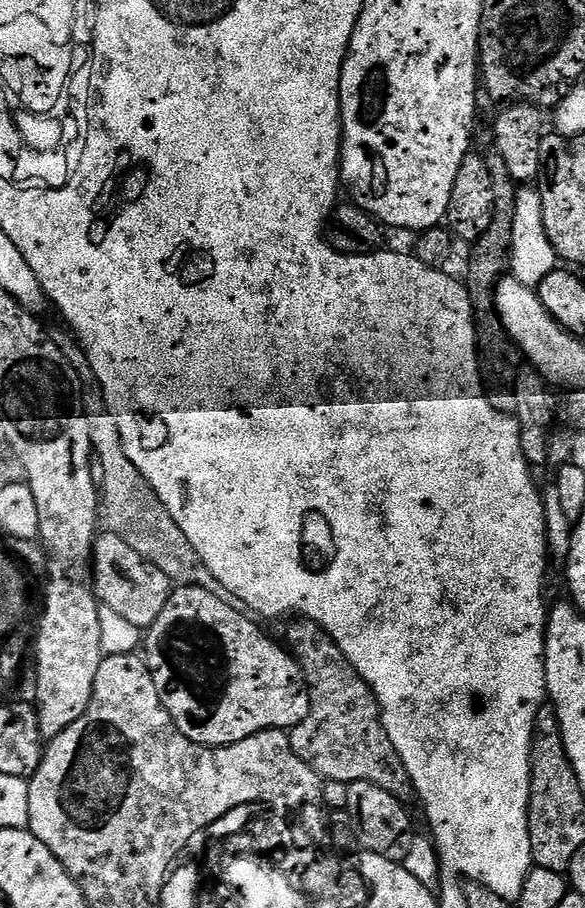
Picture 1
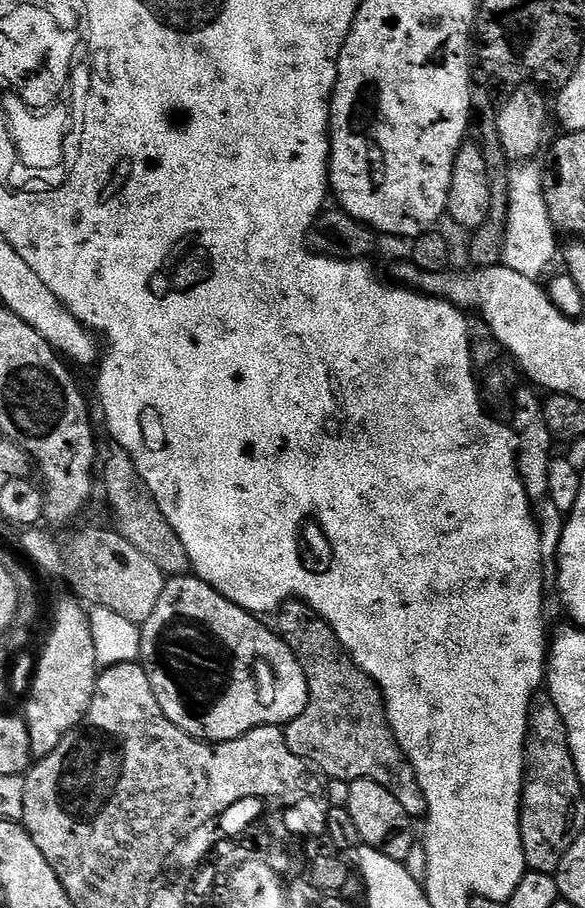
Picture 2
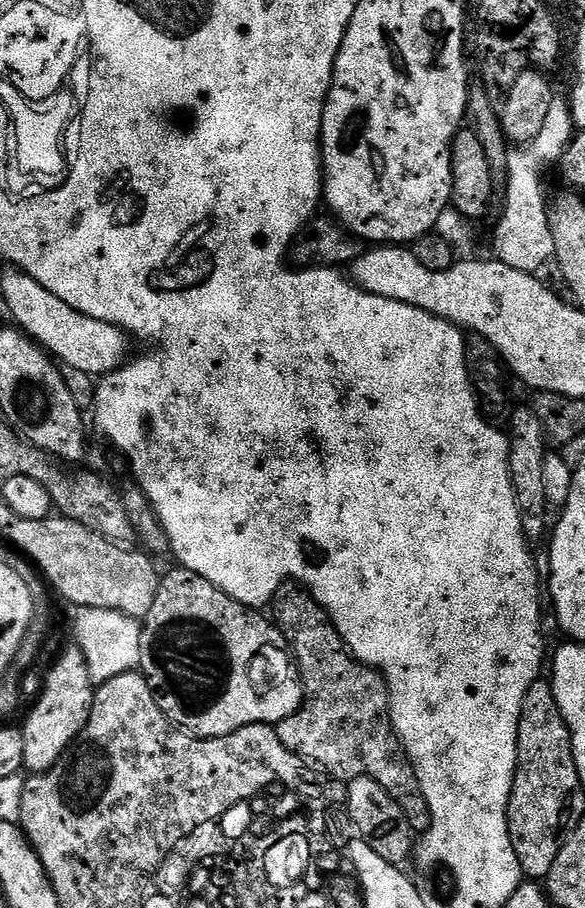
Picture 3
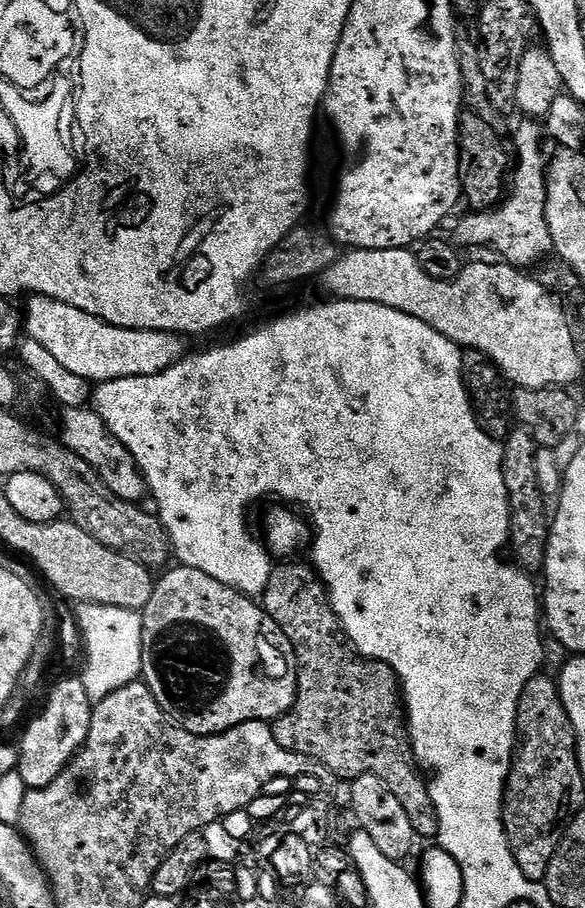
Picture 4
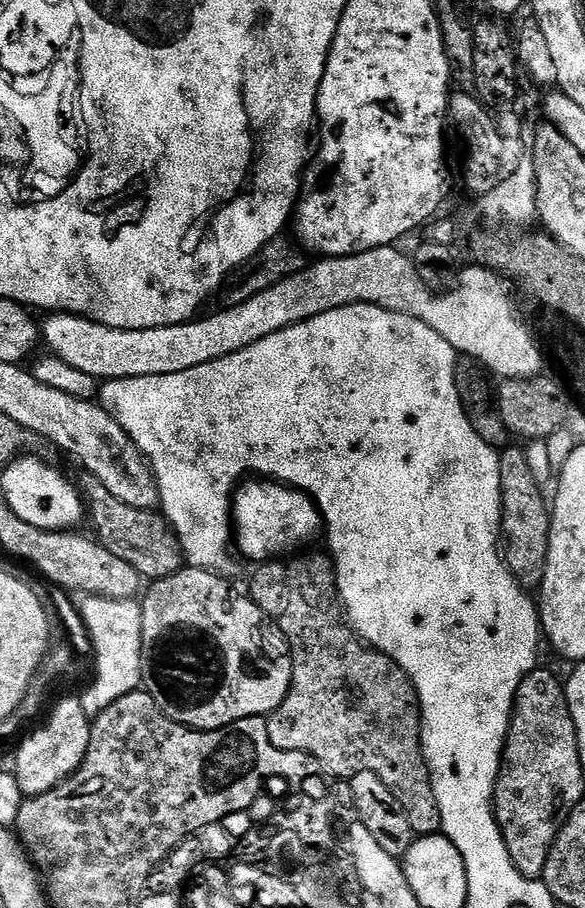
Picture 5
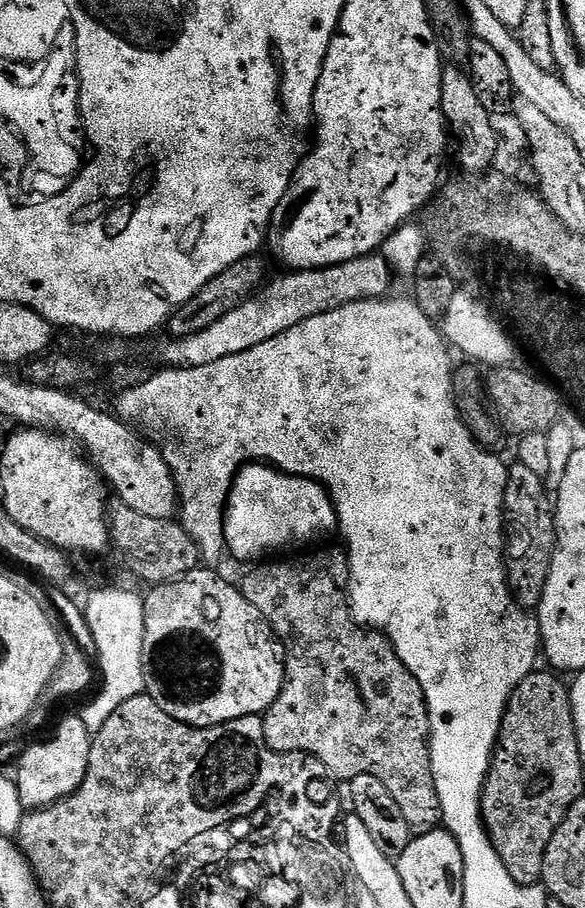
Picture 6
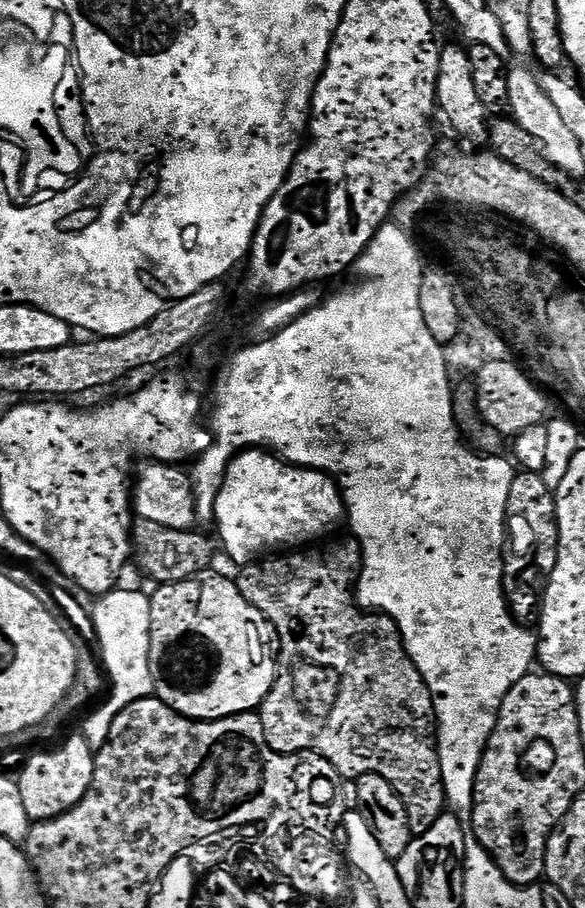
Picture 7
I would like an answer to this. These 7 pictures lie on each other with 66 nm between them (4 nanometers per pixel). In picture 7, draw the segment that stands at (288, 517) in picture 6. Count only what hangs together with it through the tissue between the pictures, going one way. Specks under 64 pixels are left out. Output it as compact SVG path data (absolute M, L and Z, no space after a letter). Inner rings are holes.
M259 448L239 452L228 463L214 506L214 523L216 532L220 535L219 547L224 547L225 554L236 566L253 563L261 559L262 554L273 550L296 550L301 546L323 541L327 537L324 535L342 524L345 516L344 495L340 493L340 487L331 476L314 470L311 466L297 468L295 464L280 459L271 451Z

